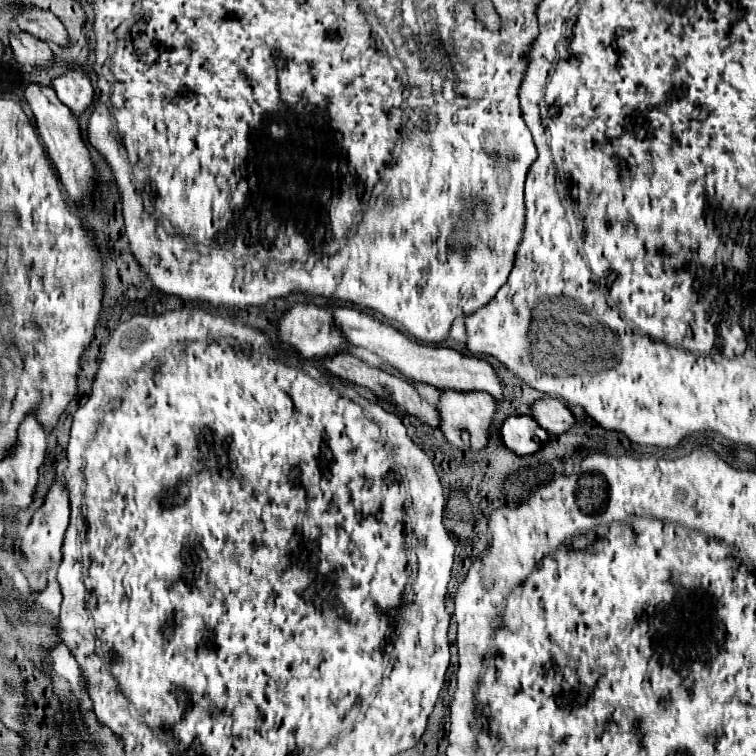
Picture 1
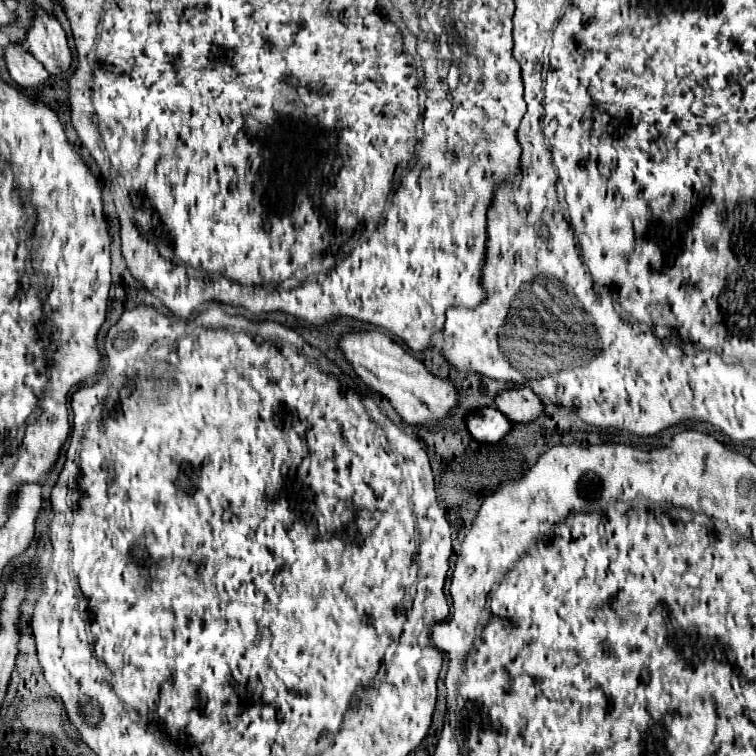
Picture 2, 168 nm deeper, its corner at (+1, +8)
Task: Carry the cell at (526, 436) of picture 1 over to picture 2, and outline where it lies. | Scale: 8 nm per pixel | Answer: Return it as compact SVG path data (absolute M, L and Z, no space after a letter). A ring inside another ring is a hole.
M483 407L467 415L467 429L479 443L499 443L515 427L499 409Z

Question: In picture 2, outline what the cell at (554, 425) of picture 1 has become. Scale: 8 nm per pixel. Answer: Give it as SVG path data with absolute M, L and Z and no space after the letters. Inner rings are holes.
M519 387L499 393L495 405L515 423L531 423L545 413L543 401L529 387Z

